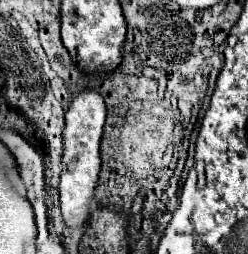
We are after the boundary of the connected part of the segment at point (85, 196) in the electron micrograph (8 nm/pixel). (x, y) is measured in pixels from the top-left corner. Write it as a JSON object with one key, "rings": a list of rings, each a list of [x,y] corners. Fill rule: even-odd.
{"rings":[[[82,90],[74,94],[72,104],[66,112],[64,128],[64,154],[62,154],[62,176],[60,176],[60,208],[64,222],[70,228],[84,226],[90,214],[90,200],[100,172],[100,138],[106,120],[106,106],[96,90]]]}

